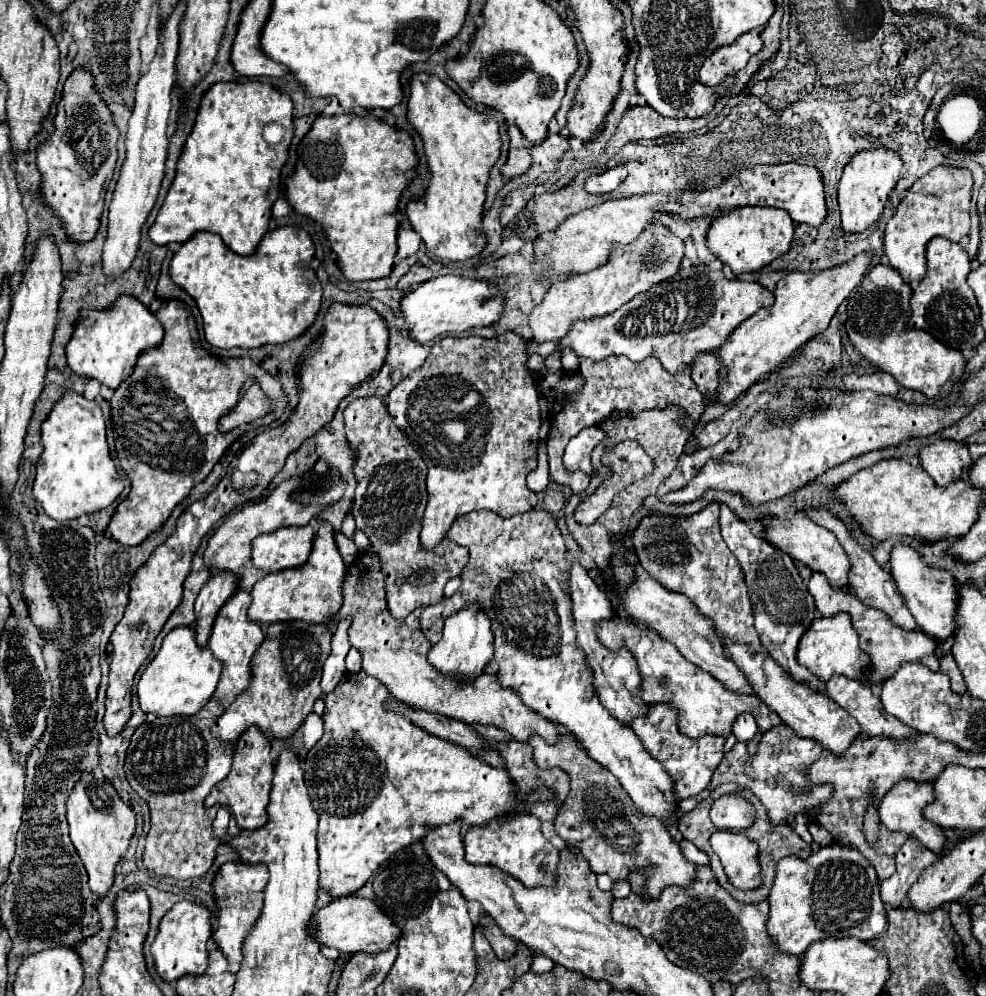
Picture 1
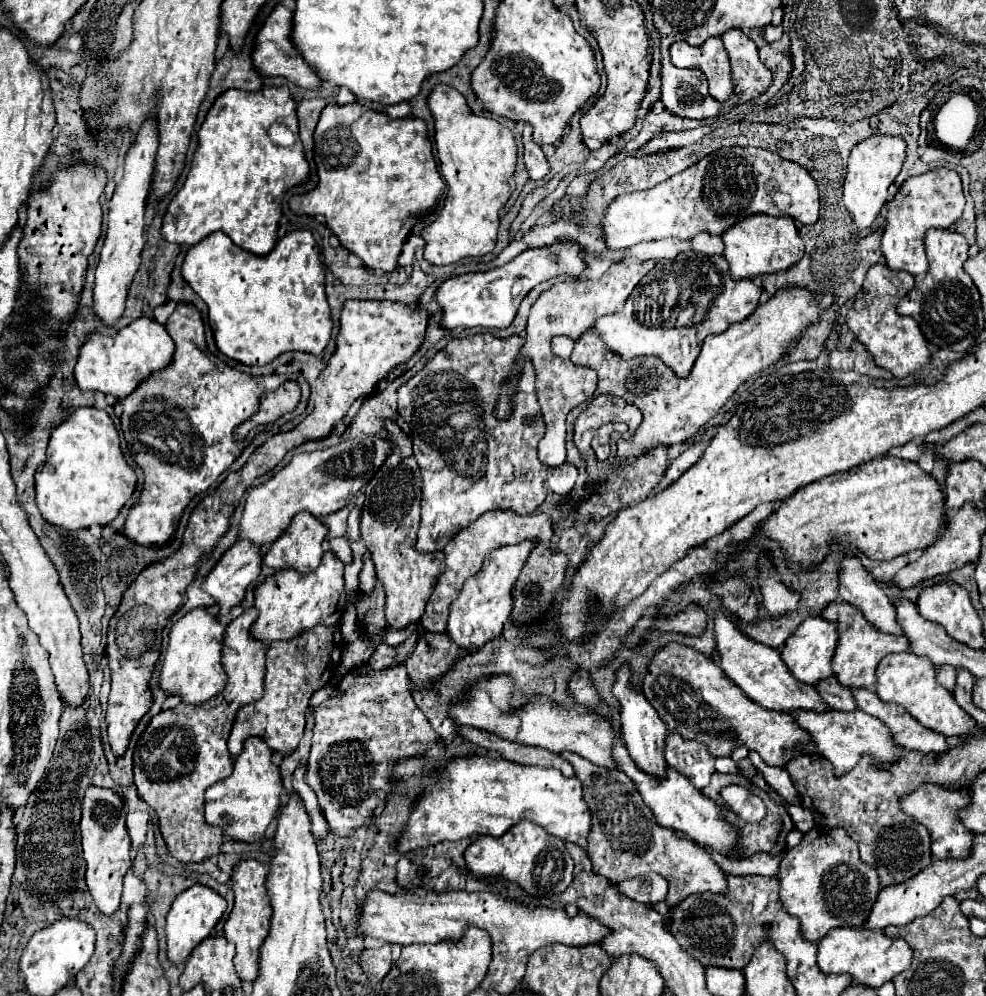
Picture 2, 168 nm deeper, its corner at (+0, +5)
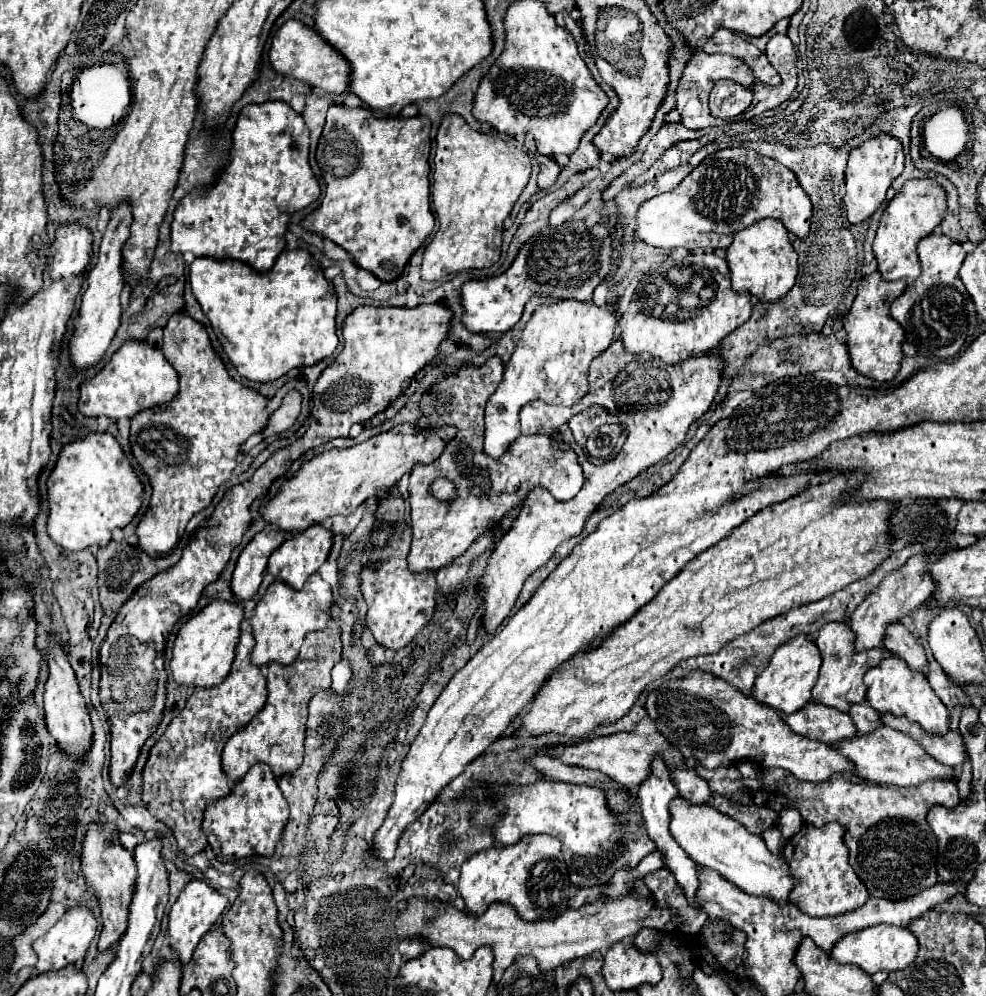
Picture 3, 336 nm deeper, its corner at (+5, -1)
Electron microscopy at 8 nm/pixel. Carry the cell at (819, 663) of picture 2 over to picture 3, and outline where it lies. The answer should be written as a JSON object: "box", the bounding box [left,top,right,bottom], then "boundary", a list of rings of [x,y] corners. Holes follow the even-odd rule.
{"box":[750,634,822,714],"boundary":[[[798,634],[774,652],[768,668],[756,676],[750,696],[758,700],[760,704],[766,704],[774,710],[794,714],[810,702],[810,690],[814,688],[814,682],[818,680],[820,662],[822,658],[818,654],[818,648],[806,640],[806,634]]]}

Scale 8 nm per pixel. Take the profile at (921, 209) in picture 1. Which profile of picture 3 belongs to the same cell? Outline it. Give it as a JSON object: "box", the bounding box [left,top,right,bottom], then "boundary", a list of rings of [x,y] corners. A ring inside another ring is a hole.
{"box":[872,180,946,282],"boundary":[[[910,180],[902,186],[902,190],[888,202],[882,218],[880,218],[880,224],[878,224],[878,230],[876,230],[876,238],[874,238],[874,244],[872,244],[872,252],[874,252],[874,258],[878,262],[878,272],[884,280],[908,280],[908,282],[914,282],[918,276],[920,276],[920,260],[914,260],[916,256],[916,244],[922,236],[928,236],[932,234],[932,230],[940,224],[940,220],[944,218],[944,212],[946,212],[946,192],[934,182],[934,180]]]}

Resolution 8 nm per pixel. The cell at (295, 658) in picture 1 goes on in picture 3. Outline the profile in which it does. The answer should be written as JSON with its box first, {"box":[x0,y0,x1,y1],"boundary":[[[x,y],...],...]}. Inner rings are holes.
{"box":[222,626,342,782],"boundary":[[[328,626],[326,630],[310,632],[306,636],[300,656],[294,660],[294,664],[268,666],[268,700],[264,710],[254,718],[254,722],[236,732],[226,742],[222,752],[222,770],[230,782],[240,782],[256,762],[268,764],[276,776],[290,774],[302,766],[308,702],[316,692],[330,688],[330,670],[342,658],[340,654],[340,628]]]}

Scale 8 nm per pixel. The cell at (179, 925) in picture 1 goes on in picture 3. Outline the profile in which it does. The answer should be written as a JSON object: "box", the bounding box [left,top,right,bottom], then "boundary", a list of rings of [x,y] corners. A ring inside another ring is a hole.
{"box":[168,880,228,964],"boundary":[[[192,880],[186,884],[186,888],[182,890],[182,894],[178,896],[178,900],[174,902],[174,906],[170,908],[170,914],[168,914],[168,918],[170,918],[170,922],[168,922],[170,948],[178,952],[182,964],[188,964],[192,960],[192,952],[194,952],[196,944],[212,928],[212,924],[220,918],[226,904],[228,904],[228,898],[218,894],[214,888],[210,888],[202,880]]]}

